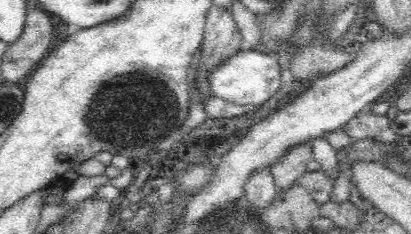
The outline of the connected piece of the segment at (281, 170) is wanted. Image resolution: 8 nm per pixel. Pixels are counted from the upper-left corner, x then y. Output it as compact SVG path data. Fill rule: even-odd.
M312 141L290 147L284 156L278 157L270 167L271 176L275 180L275 191L285 193L288 187L305 172L307 163L313 159L311 154Z

